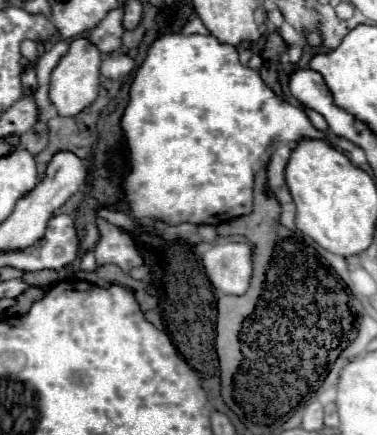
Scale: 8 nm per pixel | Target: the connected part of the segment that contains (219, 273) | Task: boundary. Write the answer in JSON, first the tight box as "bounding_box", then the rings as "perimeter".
{"bounding_box":[202,243,252,295],"perimeter":[[[216,243],[202,253],[210,283],[224,295],[244,295],[252,275],[248,243]]]}

